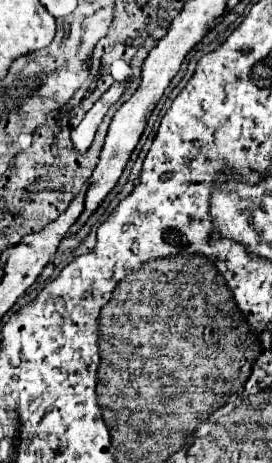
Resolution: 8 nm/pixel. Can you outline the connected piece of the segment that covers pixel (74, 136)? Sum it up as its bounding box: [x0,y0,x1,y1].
[71,82,127,154]

